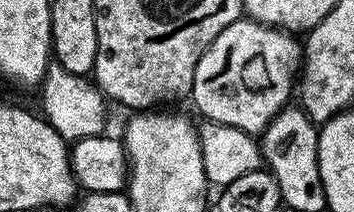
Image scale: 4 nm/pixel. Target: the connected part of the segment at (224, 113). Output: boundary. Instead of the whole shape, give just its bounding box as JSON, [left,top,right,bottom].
[192,16,304,135]

